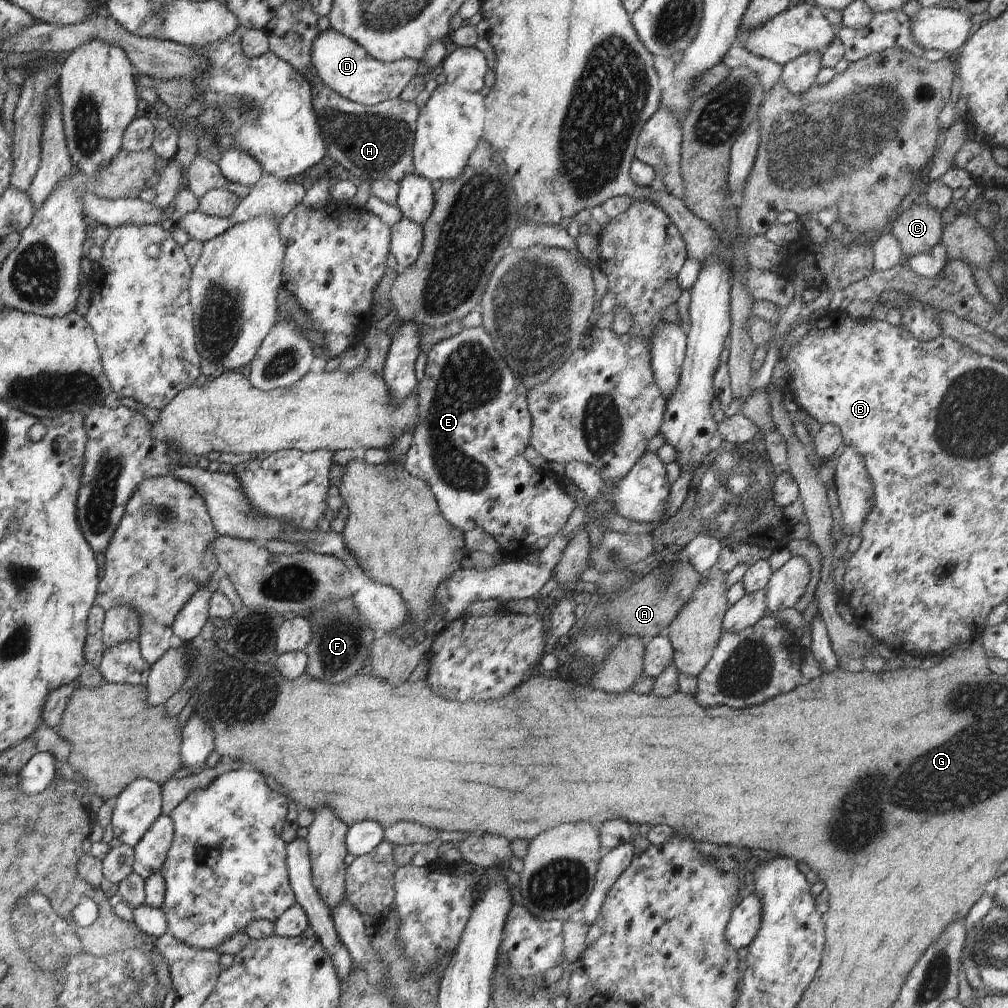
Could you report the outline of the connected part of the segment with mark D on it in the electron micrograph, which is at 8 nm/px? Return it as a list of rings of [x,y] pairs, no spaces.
[[[332,28],[319,33],[313,44],[311,63],[318,73],[317,77],[333,92],[360,105],[373,106],[399,98],[402,90],[418,74],[418,61],[404,58],[393,62],[379,62],[354,40],[346,38]]]

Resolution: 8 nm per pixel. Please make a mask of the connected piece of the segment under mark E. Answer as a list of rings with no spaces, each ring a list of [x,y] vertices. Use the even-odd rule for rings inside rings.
[[[470,328],[461,331],[456,336],[438,342],[430,354],[427,356],[427,364],[424,370],[424,377],[419,381],[417,392],[417,412],[416,424],[412,426],[412,445],[406,453],[406,461],[404,462],[404,470],[414,476],[420,478],[424,482],[436,498],[438,509],[446,521],[462,533],[467,532],[469,527],[476,526],[484,528],[484,530],[498,542],[498,545],[504,552],[509,550],[527,549],[531,551],[531,546],[539,538],[554,536],[561,533],[562,528],[567,523],[573,510],[577,506],[574,498],[566,492],[562,492],[556,477],[545,477],[540,474],[540,470],[534,468],[524,458],[524,450],[529,446],[530,430],[532,429],[532,418],[530,418],[527,406],[527,390],[522,386],[522,382],[510,372],[510,368],[502,359],[502,356],[494,350],[492,340],[483,328]],[[538,482],[542,482],[542,488],[534,488]]]

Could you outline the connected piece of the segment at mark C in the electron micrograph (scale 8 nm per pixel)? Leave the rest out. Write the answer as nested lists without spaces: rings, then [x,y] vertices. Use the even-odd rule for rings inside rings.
[[[916,202],[896,216],[889,230],[900,242],[902,258],[907,261],[908,258],[926,252],[941,242],[941,212]]]

